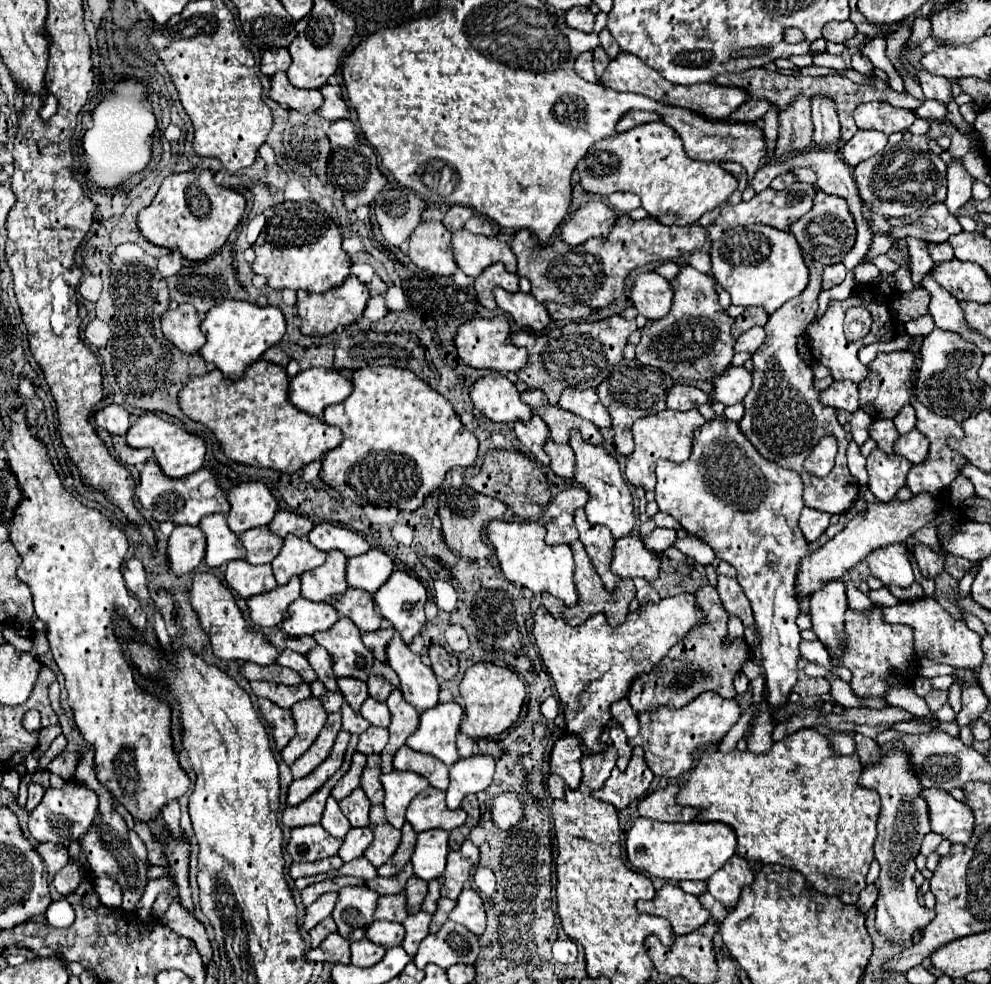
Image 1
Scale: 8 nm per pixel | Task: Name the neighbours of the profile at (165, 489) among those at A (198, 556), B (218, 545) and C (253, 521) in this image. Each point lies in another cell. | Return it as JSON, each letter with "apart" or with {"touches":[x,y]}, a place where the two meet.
{"A":{"touches":[187,524]},"B":{"touches":[210,514]},"C":{"touches":[228,503]}}

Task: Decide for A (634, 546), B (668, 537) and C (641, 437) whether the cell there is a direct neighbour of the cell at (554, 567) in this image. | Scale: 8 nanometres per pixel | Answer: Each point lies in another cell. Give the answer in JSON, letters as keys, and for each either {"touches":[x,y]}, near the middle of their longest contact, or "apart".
{"A":"apart","B":"apart","C":"apart"}

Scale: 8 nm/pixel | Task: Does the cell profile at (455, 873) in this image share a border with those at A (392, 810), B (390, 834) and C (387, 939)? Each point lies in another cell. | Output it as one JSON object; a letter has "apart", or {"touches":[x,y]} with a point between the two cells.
{"A":"apart","B":"apart","C":"apart"}

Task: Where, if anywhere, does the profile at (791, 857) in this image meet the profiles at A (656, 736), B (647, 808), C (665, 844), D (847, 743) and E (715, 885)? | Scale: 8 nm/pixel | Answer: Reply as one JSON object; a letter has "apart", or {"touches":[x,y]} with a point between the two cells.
{"A":{"touches":[696,757]},"B":{"touches":[686,805]},"C":{"touches":[724,823]},"D":{"touches":[835,750]},"E":{"touches":[744,858]}}

